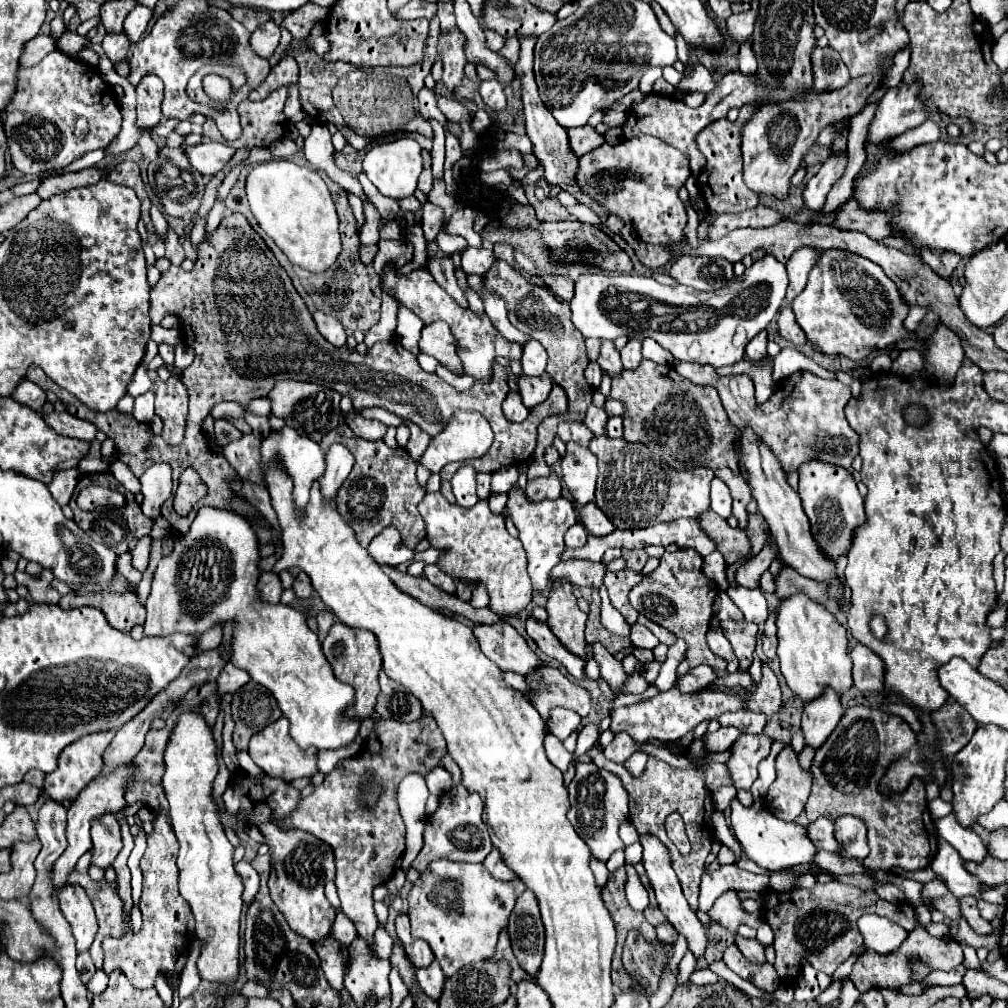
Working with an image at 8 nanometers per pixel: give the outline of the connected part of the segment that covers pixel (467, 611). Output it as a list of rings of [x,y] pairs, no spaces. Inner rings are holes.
[[[382,565],[382,569],[398,585],[398,589],[402,589],[404,593],[416,597],[418,601],[422,601],[424,605],[428,605],[432,609],[440,609],[440,607],[442,609],[452,609],[456,615],[464,615],[464,617],[468,617],[472,621],[478,621],[478,623],[484,623],[484,625],[492,625],[492,623],[500,621],[500,617],[494,615],[488,607],[476,609],[470,603],[458,599],[456,595],[448,595],[442,589],[434,587],[426,579],[412,577],[412,575],[402,575],[394,567],[390,567],[390,565]]]

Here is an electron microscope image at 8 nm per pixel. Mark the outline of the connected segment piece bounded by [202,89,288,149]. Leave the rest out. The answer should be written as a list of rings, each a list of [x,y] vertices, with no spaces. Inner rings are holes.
[[[278,89],[272,91],[270,97],[264,101],[242,101],[238,105],[238,115],[242,123],[242,135],[236,141],[226,141],[214,119],[206,119],[204,123],[204,133],[222,145],[230,145],[234,149],[240,149],[242,145],[250,147],[268,147],[272,141],[280,139],[288,131],[288,121],[283,113],[286,99],[288,99],[288,89]]]

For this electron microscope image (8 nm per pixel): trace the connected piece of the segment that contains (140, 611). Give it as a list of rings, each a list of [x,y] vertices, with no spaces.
[[[98,591],[98,593],[68,593],[64,595],[58,605],[62,609],[74,609],[74,607],[98,607],[100,611],[104,611],[106,619],[110,621],[112,627],[122,629],[122,631],[130,631],[132,625],[142,623],[146,617],[146,609],[142,603],[138,603],[138,599],[130,599],[128,594],[119,594],[108,591]]]

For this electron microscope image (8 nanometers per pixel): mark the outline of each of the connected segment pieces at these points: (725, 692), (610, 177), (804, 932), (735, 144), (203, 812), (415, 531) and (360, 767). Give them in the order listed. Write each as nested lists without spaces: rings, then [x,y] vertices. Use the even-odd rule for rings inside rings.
[[[762,665],[762,683],[758,687],[752,685],[750,673],[740,671],[740,669],[736,673],[726,675],[726,677],[720,677],[718,685],[712,685],[710,689],[706,689],[706,693],[698,693],[698,697],[684,695],[676,687],[672,687],[670,691],[644,701],[644,705],[636,703],[636,705],[630,705],[628,709],[618,707],[616,711],[612,711],[610,729],[612,729],[612,733],[628,731],[628,735],[634,737],[636,741],[646,741],[646,737],[672,741],[672,739],[684,737],[700,721],[716,719],[726,711],[750,709],[750,711],[762,711],[762,713],[766,713],[770,717],[774,711],[780,709],[780,703],[782,701],[780,701],[778,679],[776,679],[776,675],[772,673],[772,669],[768,665]]]
[[[642,135],[636,137],[634,141],[622,141],[618,145],[600,145],[594,151],[586,153],[578,161],[578,173],[576,173],[576,185],[584,195],[600,203],[608,215],[616,215],[618,219],[626,219],[630,223],[638,237],[644,241],[644,237],[684,237],[684,227],[686,227],[686,207],[682,199],[678,197],[680,187],[686,183],[690,177],[690,167],[688,167],[688,157],[678,151],[676,147],[668,145],[664,141],[652,135]]]
[[[838,881],[816,883],[812,889],[794,887],[794,889],[784,891],[784,893],[776,893],[776,891],[768,889],[766,895],[768,895],[768,901],[764,905],[764,919],[774,929],[774,949],[776,949],[774,967],[776,967],[776,971],[782,979],[796,979],[802,971],[802,959],[804,957],[808,959],[808,963],[814,969],[832,975],[840,967],[840,963],[844,963],[848,957],[852,957],[854,951],[860,947],[860,933],[858,933],[856,921],[866,913],[876,913],[880,917],[888,917],[890,921],[898,923],[906,931],[912,931],[918,923],[916,911],[910,903],[890,903],[890,901],[878,899],[876,893],[864,893],[864,891],[856,889],[854,885],[844,885],[844,883],[838,883]]]
[[[744,105],[740,109],[740,117],[734,123],[718,119],[718,121],[710,123],[710,127],[702,129],[702,133],[698,135],[698,147],[702,149],[702,153],[708,159],[704,173],[700,173],[700,177],[698,177],[698,185],[700,185],[702,197],[708,207],[706,221],[710,221],[710,217],[718,215],[718,213],[740,213],[746,209],[754,209],[760,201],[758,193],[750,191],[746,187],[746,183],[742,181],[742,155],[740,155],[740,137],[738,137],[740,129],[742,129],[742,121],[750,119],[754,109],[756,109],[756,105]]]
[[[182,713],[178,717],[174,735],[168,741],[164,753],[166,773],[162,777],[162,785],[170,803],[170,821],[174,827],[174,835],[180,843],[178,853],[178,869],[180,869],[180,895],[190,903],[190,909],[196,919],[196,937],[202,939],[206,945],[198,957],[198,975],[206,981],[224,981],[230,983],[238,975],[238,927],[240,927],[240,913],[242,913],[242,881],[234,871],[232,855],[234,847],[224,835],[224,827],[218,817],[216,803],[212,799],[212,781],[218,773],[216,763],[216,745],[212,739],[212,729],[198,713]]]
[[[340,423],[338,429],[332,429],[320,443],[322,449],[326,449],[332,443],[342,443],[350,449],[350,453],[356,457],[356,465],[348,479],[342,483],[336,495],[336,505],[340,515],[346,519],[346,523],[356,531],[358,541],[362,547],[368,547],[370,541],[388,525],[394,525],[402,541],[414,551],[416,545],[426,537],[426,523],[422,515],[418,513],[418,503],[424,497],[424,489],[416,481],[416,463],[406,453],[406,449],[390,449],[386,443],[380,441],[366,441],[354,435],[354,431]]]
[[[422,715],[414,723],[386,721],[376,717],[364,751],[356,757],[342,759],[338,767],[326,775],[324,783],[316,787],[312,795],[302,799],[302,809],[290,817],[290,829],[308,831],[334,847],[334,885],[342,901],[342,913],[354,923],[358,935],[366,939],[368,945],[372,945],[372,935],[378,929],[378,921],[372,909],[372,891],[376,885],[386,883],[394,875],[394,863],[406,849],[406,825],[396,801],[398,783],[410,773],[426,777],[432,769],[442,765],[444,753],[444,737],[430,715]],[[370,777],[374,777],[374,781],[378,779],[384,791],[378,803],[372,809],[366,809],[360,803],[360,795],[366,789]]]

